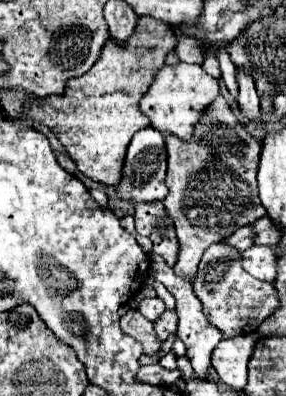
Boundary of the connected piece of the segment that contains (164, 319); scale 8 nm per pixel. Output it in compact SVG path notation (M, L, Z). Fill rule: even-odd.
M165 310L159 316L159 320L155 320L155 332L161 340L165 340L175 330L177 330L177 314L175 314L175 310Z

